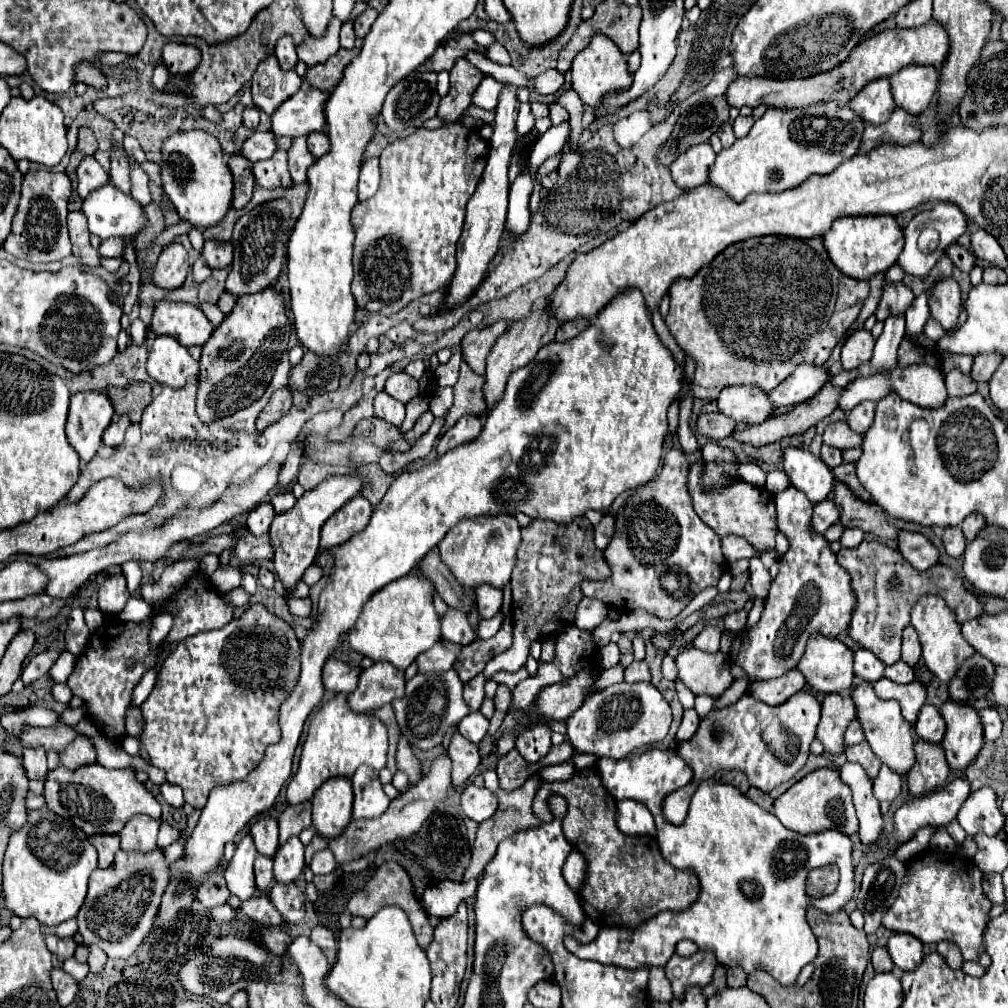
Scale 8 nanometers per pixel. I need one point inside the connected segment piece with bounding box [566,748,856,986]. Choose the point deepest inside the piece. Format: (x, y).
(751, 911)

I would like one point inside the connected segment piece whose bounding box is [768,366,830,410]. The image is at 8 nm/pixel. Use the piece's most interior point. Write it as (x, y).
(805, 381)

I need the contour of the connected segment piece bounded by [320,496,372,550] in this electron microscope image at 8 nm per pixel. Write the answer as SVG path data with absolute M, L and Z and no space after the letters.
M362 496L350 498L350 502L346 502L322 526L320 548L328 550L328 548L340 546L342 542L350 540L354 534L366 528L366 524L370 522L370 516L372 516L372 506L366 498Z

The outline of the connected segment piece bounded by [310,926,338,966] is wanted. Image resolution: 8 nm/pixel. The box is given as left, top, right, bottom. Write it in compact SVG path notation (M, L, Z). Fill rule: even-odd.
M316 926L316 928L312 928L310 940L322 948L328 964L332 966L332 964L336 962L336 950L338 950L338 948L336 948L336 938L334 938L332 930L328 930L328 928L324 928L324 926Z

